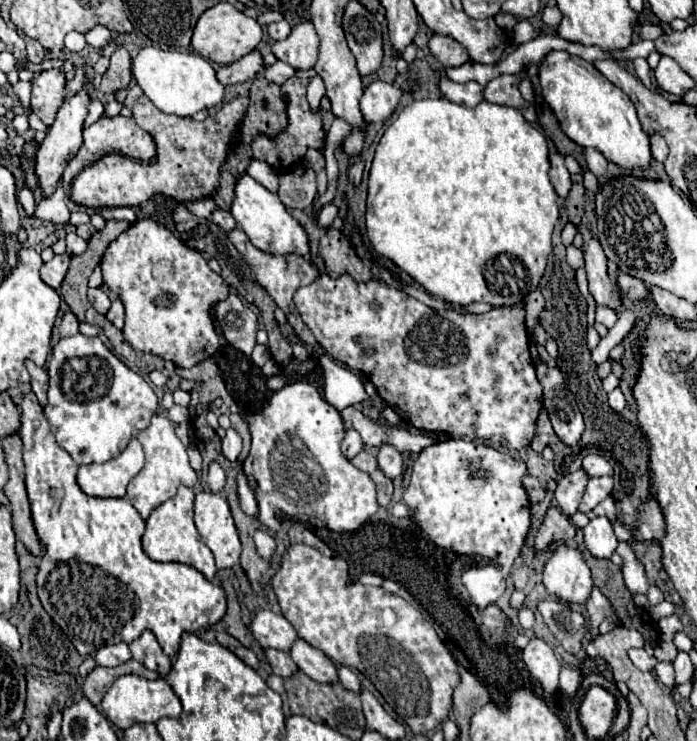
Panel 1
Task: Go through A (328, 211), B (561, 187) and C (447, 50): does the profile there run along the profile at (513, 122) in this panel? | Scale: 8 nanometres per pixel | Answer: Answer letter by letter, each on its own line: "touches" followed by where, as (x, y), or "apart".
A: apart
B: touches (549, 177)
C: apart

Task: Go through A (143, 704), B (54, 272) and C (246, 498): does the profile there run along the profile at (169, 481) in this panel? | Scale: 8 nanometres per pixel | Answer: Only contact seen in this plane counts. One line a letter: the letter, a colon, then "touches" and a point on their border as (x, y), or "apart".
A: apart
B: apart
C: apart

